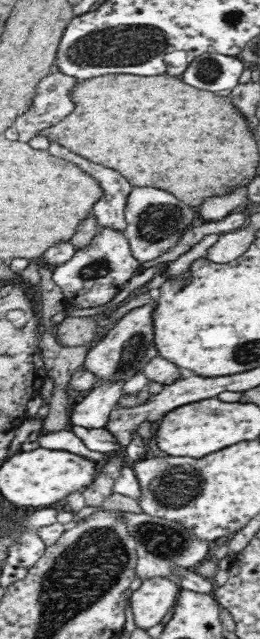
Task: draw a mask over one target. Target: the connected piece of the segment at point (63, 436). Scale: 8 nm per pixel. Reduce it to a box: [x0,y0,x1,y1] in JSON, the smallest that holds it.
[38,429,108,463]

